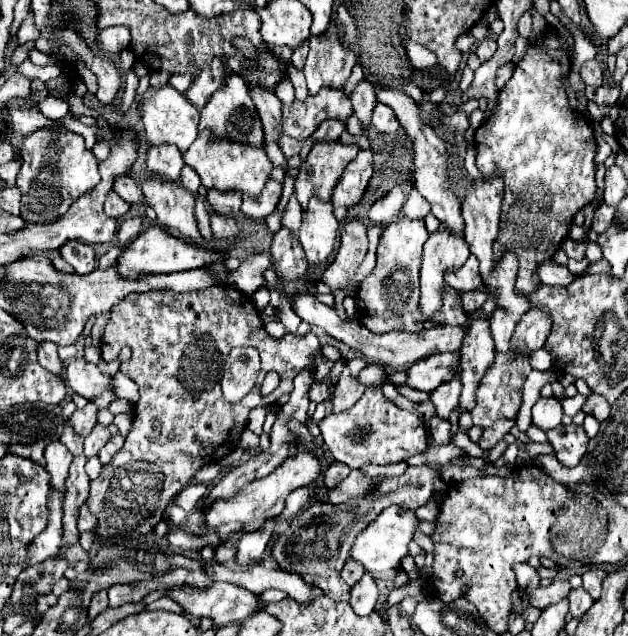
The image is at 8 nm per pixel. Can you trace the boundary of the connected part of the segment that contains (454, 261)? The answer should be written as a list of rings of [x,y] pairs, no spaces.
[[[444,225],[430,235],[430,239],[424,245],[424,257],[422,257],[422,269],[420,269],[420,313],[424,313],[424,317],[430,319],[432,313],[440,311],[442,293],[448,287],[444,281],[444,275],[460,269],[468,257],[470,257],[470,249],[462,235],[448,231]]]

